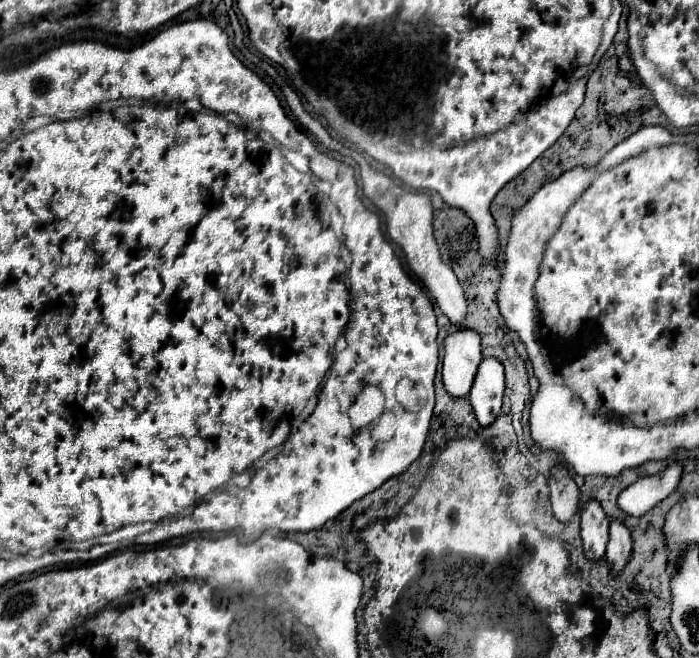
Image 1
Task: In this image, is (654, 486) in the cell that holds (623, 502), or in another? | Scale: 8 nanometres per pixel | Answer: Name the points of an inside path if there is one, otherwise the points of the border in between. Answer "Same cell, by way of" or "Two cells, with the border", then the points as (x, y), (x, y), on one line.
Same cell, by way of (638, 492)

